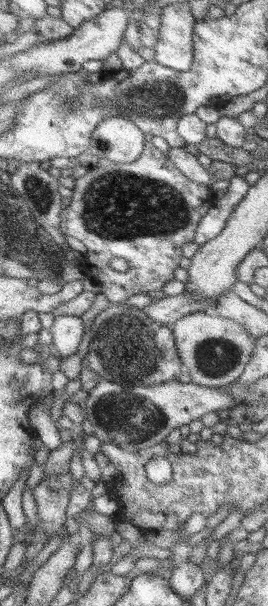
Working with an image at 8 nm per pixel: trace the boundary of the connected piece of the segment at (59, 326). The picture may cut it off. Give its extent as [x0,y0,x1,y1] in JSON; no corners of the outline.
[48,314,84,358]

